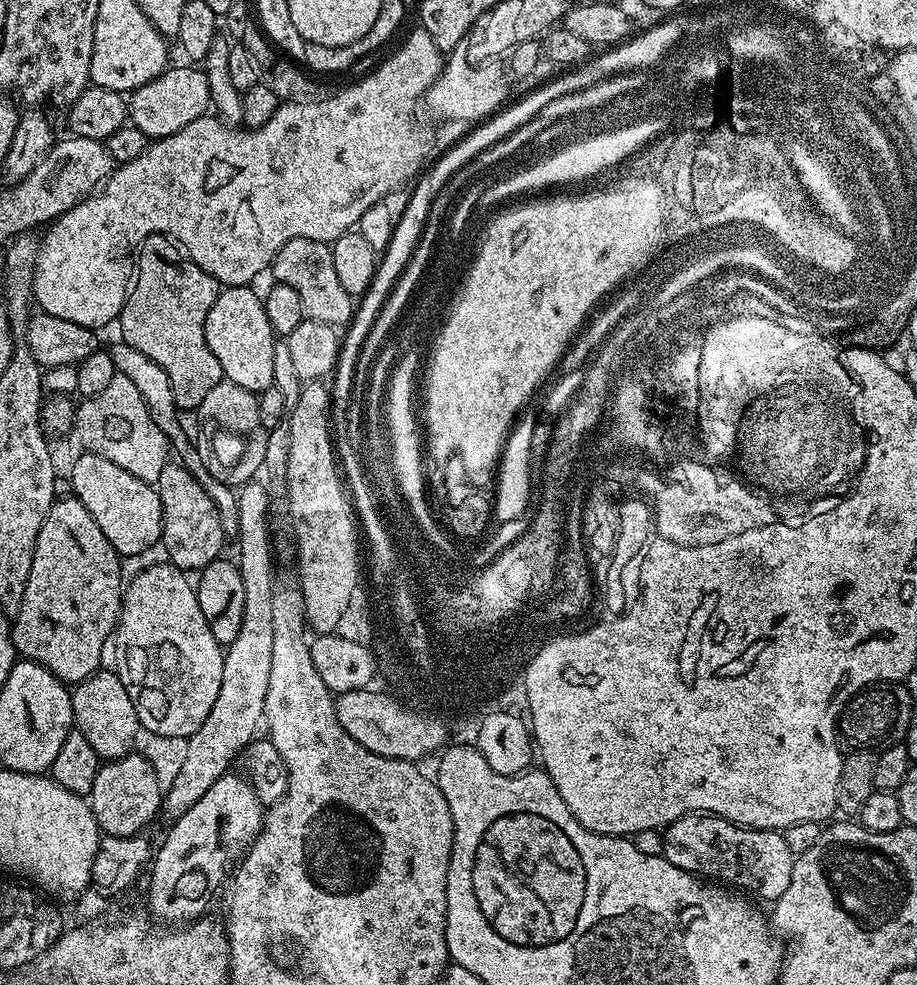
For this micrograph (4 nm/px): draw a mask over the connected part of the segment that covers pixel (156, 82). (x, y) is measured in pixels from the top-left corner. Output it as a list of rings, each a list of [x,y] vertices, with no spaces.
[[[169,66],[158,78],[146,82],[146,86],[137,88],[127,97],[131,127],[142,130],[149,138],[159,138],[178,134],[182,126],[190,126],[190,122],[205,116],[211,105],[207,76],[199,67],[188,67],[192,68]]]

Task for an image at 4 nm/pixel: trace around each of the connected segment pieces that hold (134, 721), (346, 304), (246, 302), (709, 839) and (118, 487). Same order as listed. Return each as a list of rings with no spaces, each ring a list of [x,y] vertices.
[[[97,670],[71,689],[72,719],[75,731],[86,734],[90,746],[100,755],[101,761],[117,760],[129,755],[136,744],[136,731],[141,731],[139,718],[136,717],[134,703],[122,684],[122,678],[115,670]]]
[[[294,238],[282,246],[282,250],[272,261],[270,269],[275,283],[285,284],[293,290],[298,290],[298,298],[302,298],[302,310],[307,319],[314,322],[326,322],[333,326],[347,325],[352,319],[354,298],[346,294],[338,273],[334,270],[332,249],[328,244],[323,244],[310,238]]]
[[[245,286],[242,288],[225,287],[217,296],[214,306],[210,306],[210,314],[206,314],[206,346],[218,358],[218,366],[222,366],[224,380],[242,387],[252,393],[259,394],[273,387],[274,378],[274,352],[278,337],[272,331],[270,318],[266,318],[264,301],[261,293],[255,292],[255,287]]]
[[[693,814],[669,824],[663,829],[662,835],[666,859],[693,876],[723,882],[741,893],[761,896],[767,902],[774,902],[786,894],[786,886],[790,886],[794,854],[790,846],[786,846],[783,831],[743,828],[720,816]]]
[[[81,451],[79,455],[72,464],[71,495],[90,510],[90,518],[98,522],[98,530],[106,534],[110,546],[124,558],[140,556],[155,544],[157,547],[161,543],[162,502],[155,487],[134,478],[130,470],[114,466],[110,458],[102,458],[97,452]]]

